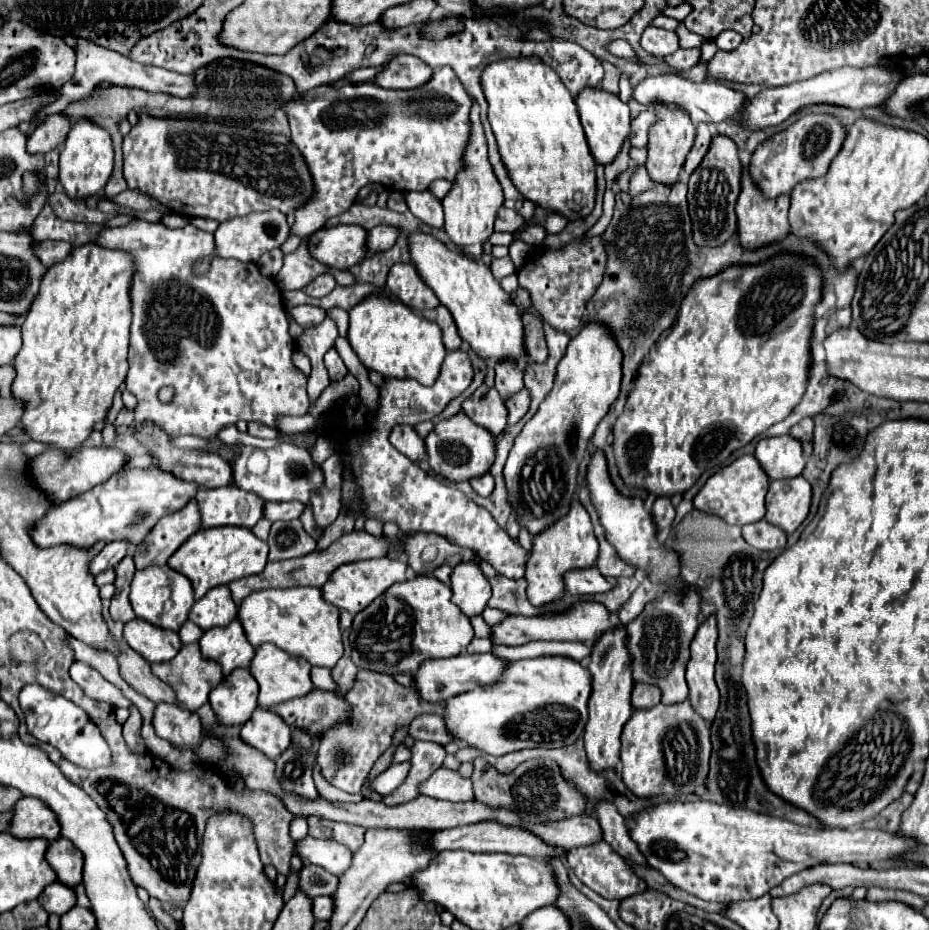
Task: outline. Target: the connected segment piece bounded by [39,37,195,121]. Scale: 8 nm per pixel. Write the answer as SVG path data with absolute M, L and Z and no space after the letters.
M77 37L75 41L77 41L75 43L75 73L69 79L69 83L59 87L59 99L45 107L39 121L49 113L63 111L73 101L85 99L99 83L105 83L105 81L113 83L113 85L141 87L145 91L165 91L165 93L171 93L171 95L177 95L177 97L189 97L195 91L195 83L193 83L191 75L181 75L181 73L173 73L173 71L167 71L167 69L147 67L147 65L141 65L141 63L135 63L135 61L127 59L125 55L121 55L113 49L107 49L107 47L99 47L97 43L93 43L91 39L85 39L85 37Z

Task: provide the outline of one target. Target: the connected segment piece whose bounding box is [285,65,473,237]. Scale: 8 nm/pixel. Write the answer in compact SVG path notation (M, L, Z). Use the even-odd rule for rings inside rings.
M447 65L435 69L433 77L425 85L409 91L383 89L375 83L349 83L339 89L323 85L311 93L299 95L293 103L287 103L285 111L291 123L291 142L301 151L313 177L313 195L295 209L291 233L305 237L321 229L329 217L347 211L359 189L367 183L379 183L393 187L395 191L425 191L435 179L455 183L457 173L463 169L461 155L465 155L465 147L471 137L471 105L473 99L467 95L455 71Z

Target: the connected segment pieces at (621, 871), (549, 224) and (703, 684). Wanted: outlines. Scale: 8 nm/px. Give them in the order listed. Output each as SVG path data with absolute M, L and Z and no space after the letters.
M601 841L601 843L595 843L593 847L577 847L577 849L571 849L569 855L567 855L567 863L569 867L573 869L573 873L587 885L591 887L593 891L597 891L601 897L605 899L625 899L629 895L637 895L641 891L647 889L647 883L635 875L635 871L631 869L631 865L621 857L617 855L609 843Z
M551 211L548 214L547 221L545 223L545 228L548 234L559 233L565 225L569 223L569 219L567 217L563 217L563 215L559 215L557 211Z
M713 617L705 619L699 625L695 639L691 641L691 659L687 663L687 685L689 685L689 703L695 713L705 721L713 721L719 709L719 689L715 685L715 641L717 641L717 623Z

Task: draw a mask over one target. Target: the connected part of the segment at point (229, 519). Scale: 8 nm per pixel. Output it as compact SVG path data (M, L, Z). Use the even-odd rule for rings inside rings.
M237 487L199 489L197 505L205 529L221 525L237 525L251 529L261 519L261 501L257 495Z

